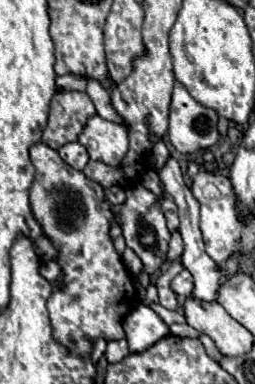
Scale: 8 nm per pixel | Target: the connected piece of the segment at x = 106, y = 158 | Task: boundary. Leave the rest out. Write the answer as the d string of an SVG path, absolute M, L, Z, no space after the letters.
M92 115L78 135L78 143L86 147L90 159L104 161L108 165L120 165L122 157L128 151L128 131L112 121Z

